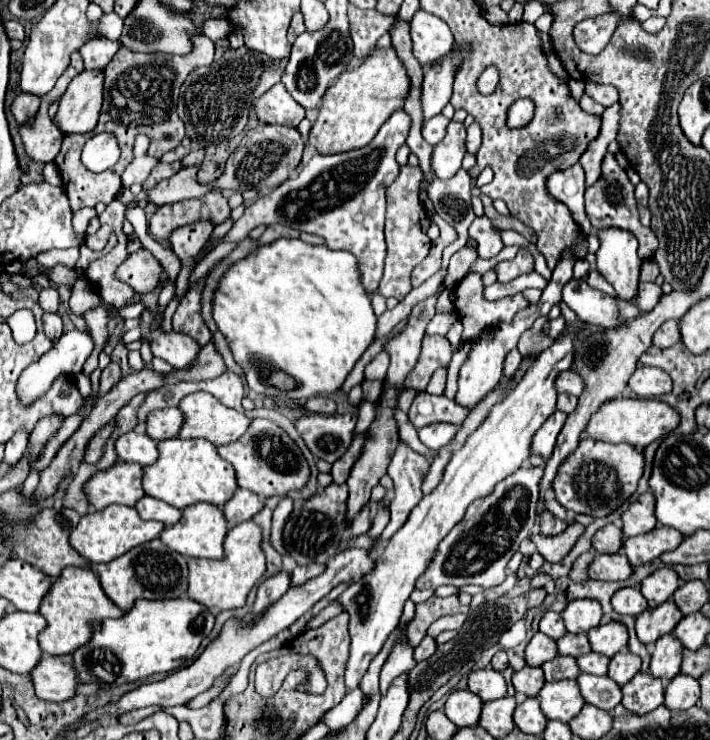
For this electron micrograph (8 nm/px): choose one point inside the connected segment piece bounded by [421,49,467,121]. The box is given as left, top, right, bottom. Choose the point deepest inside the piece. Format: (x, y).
(436, 91)

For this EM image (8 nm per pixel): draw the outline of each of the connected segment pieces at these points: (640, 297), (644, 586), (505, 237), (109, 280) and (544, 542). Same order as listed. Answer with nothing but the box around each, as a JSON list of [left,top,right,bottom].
[[631,283,661,311],[641,567,679,607],[501,230,530,246],[85,229,137,307],[531,521,585,561]]

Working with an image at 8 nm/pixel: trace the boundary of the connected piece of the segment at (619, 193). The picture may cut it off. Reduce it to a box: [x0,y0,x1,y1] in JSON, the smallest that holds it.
[584,152,657,261]

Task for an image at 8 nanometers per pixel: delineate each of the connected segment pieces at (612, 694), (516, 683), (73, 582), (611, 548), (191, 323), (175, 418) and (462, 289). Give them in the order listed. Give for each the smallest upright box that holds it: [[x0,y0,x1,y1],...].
[[577,673,621,709],[513,665,545,697],[39,567,123,655],[591,523,621,553],[173,279,211,345],[147,407,183,441],[455,273,529,341]]

